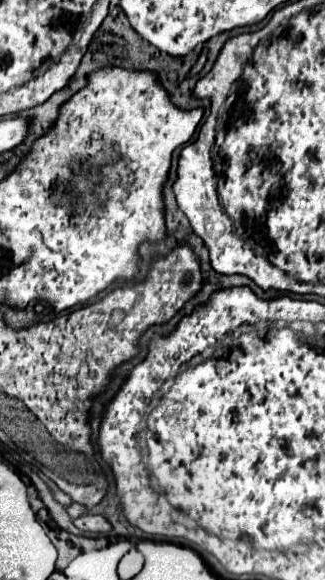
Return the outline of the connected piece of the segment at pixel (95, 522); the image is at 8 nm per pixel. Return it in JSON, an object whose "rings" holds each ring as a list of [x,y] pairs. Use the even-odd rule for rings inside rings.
{"rings":[[[86,513],[74,519],[74,525],[84,533],[110,533],[112,531],[112,525],[102,515],[92,515],[92,513]]]}

